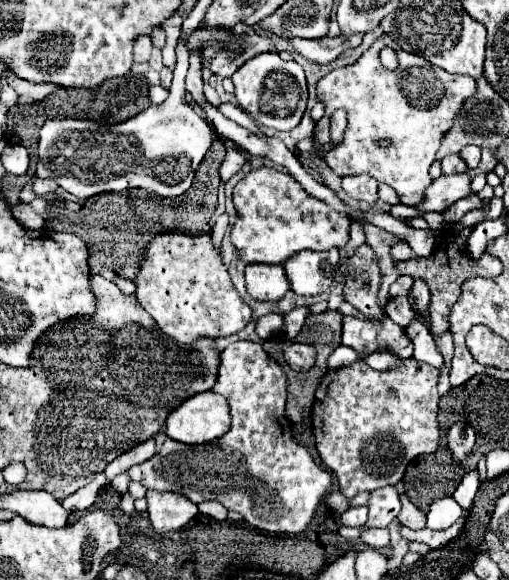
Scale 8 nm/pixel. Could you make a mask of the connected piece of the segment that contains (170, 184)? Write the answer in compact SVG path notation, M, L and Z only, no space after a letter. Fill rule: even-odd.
M182 38L176 46L176 56L178 62L170 96L162 104L150 106L116 126L102 126L90 120L48 120L40 130L36 176L52 178L58 186L82 200L102 192L124 192L128 188L142 188L162 198L184 194L190 188L190 178L194 178L198 164L220 136L186 100L184 78L190 52Z

